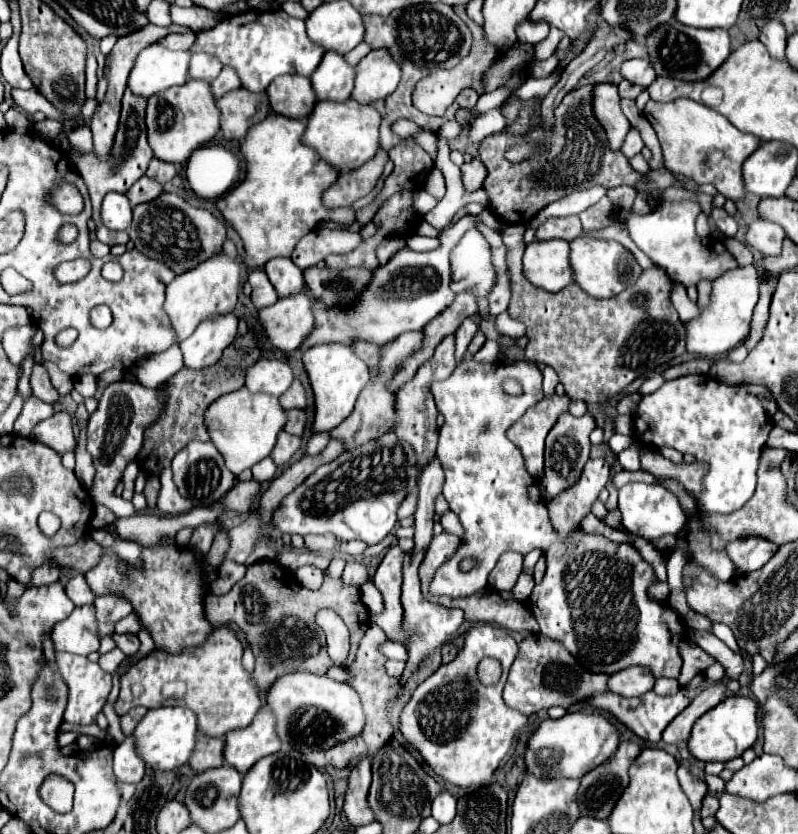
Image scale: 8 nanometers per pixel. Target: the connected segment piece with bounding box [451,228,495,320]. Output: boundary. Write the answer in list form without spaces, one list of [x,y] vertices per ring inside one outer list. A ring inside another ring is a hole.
[[[467,230],[459,244],[451,250],[451,290],[463,292],[469,290],[477,294],[479,314],[485,320],[487,294],[495,284],[495,270],[491,264],[491,252],[487,240],[475,230]]]

